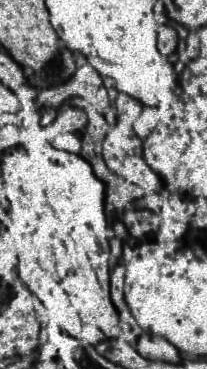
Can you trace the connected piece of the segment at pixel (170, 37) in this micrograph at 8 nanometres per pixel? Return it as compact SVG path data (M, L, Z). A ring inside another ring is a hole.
M160 25L160 29L158 29L158 49L160 49L160 53L164 57L168 57L176 49L176 43L178 43L178 33L168 25Z

